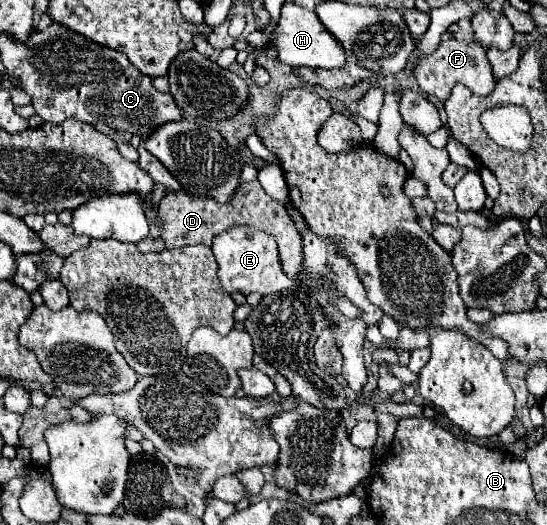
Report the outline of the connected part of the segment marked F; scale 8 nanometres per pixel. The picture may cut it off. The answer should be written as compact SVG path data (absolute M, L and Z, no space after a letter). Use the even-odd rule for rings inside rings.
M461 19L457 23L453 23L441 37L439 47L425 59L421 59L415 69L413 75L421 87L423 93L435 95L441 101L445 101L451 93L451 89L455 85L465 85L469 87L475 95L489 95L495 89L495 81L493 81L493 71L489 69L489 59L487 59L487 51L481 49L481 45L473 45L473 31L469 29L469 19Z

